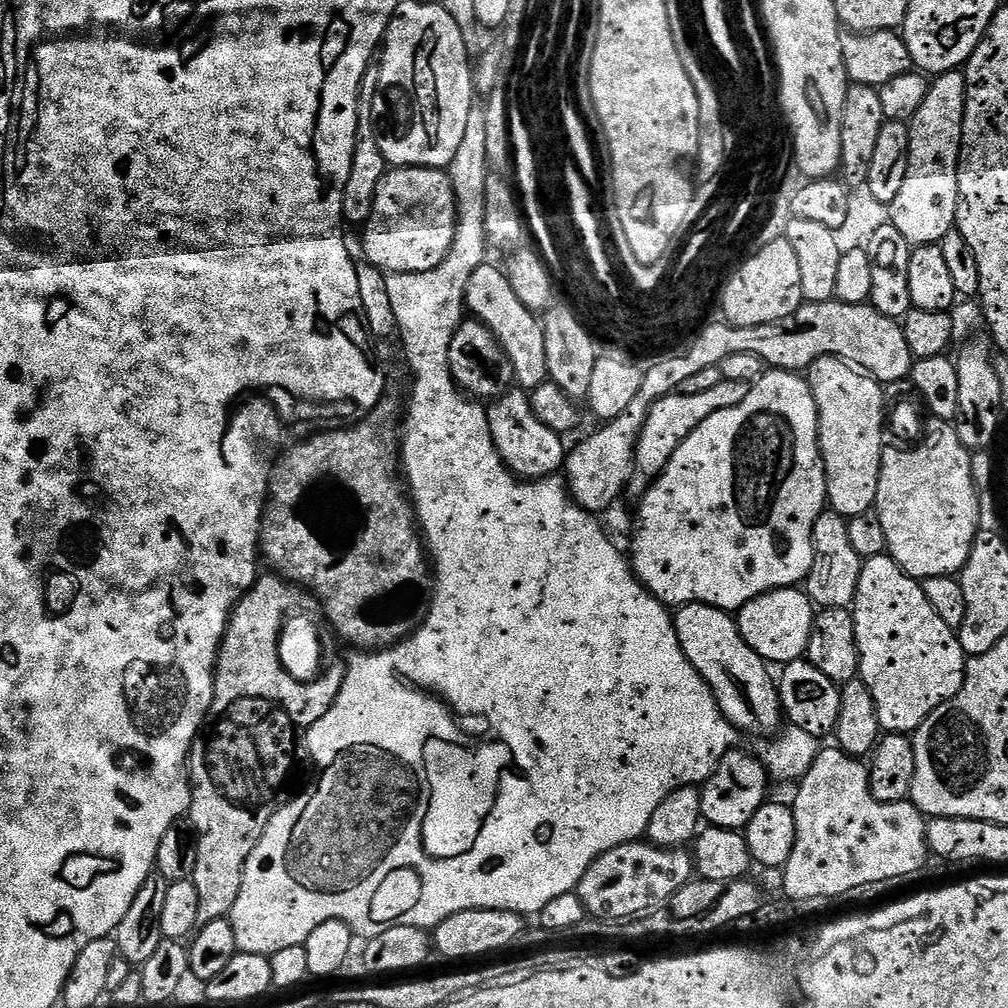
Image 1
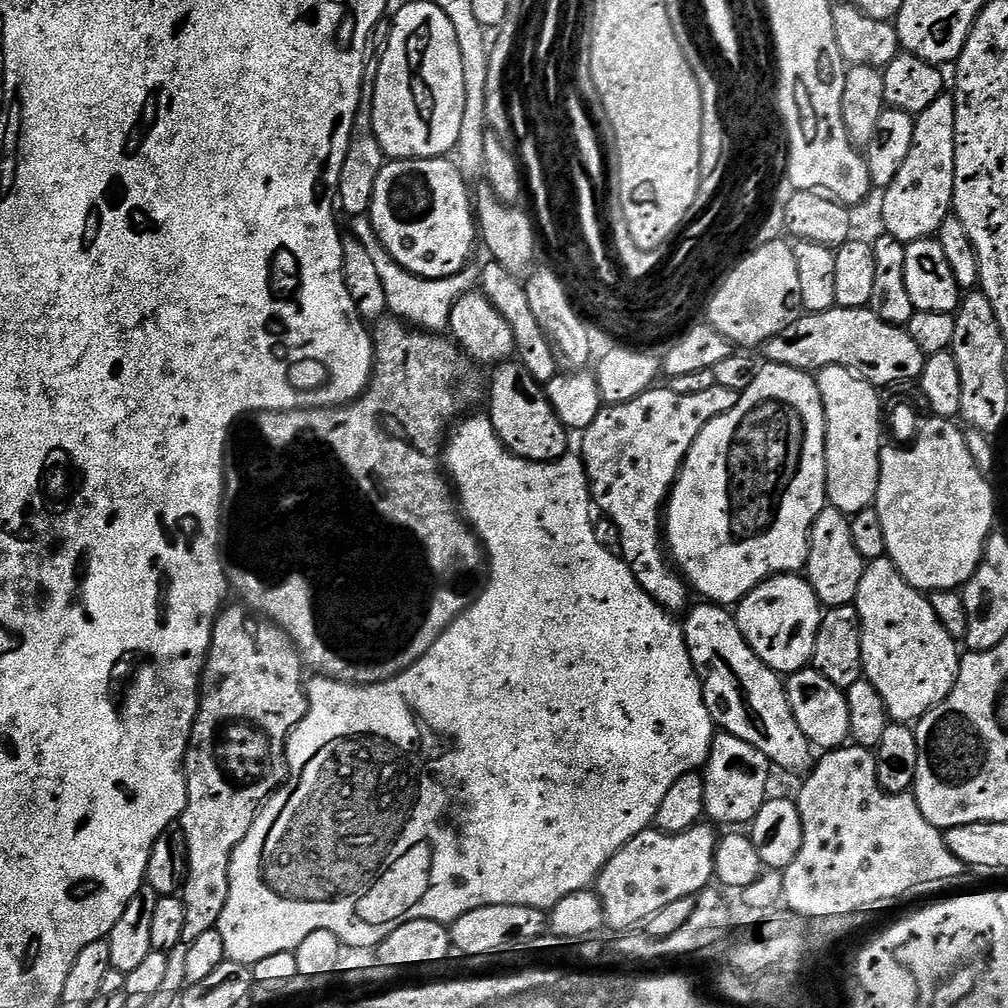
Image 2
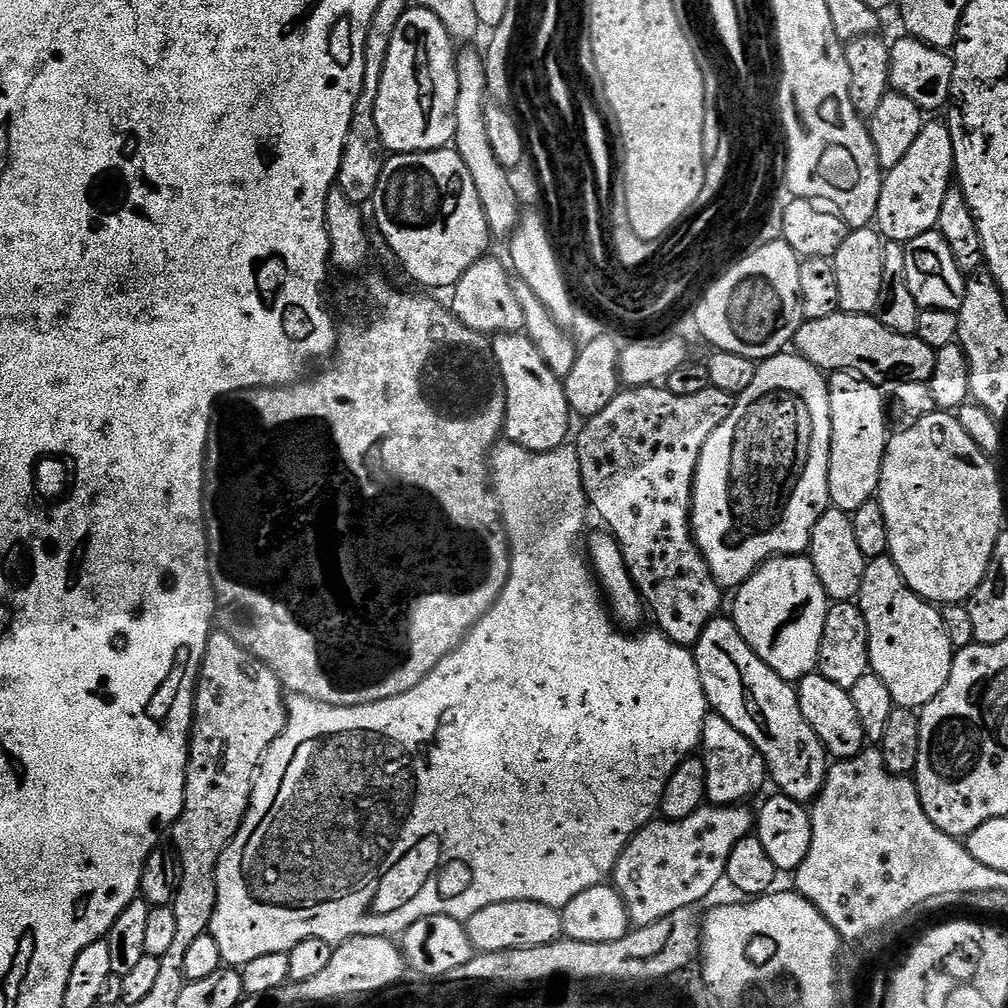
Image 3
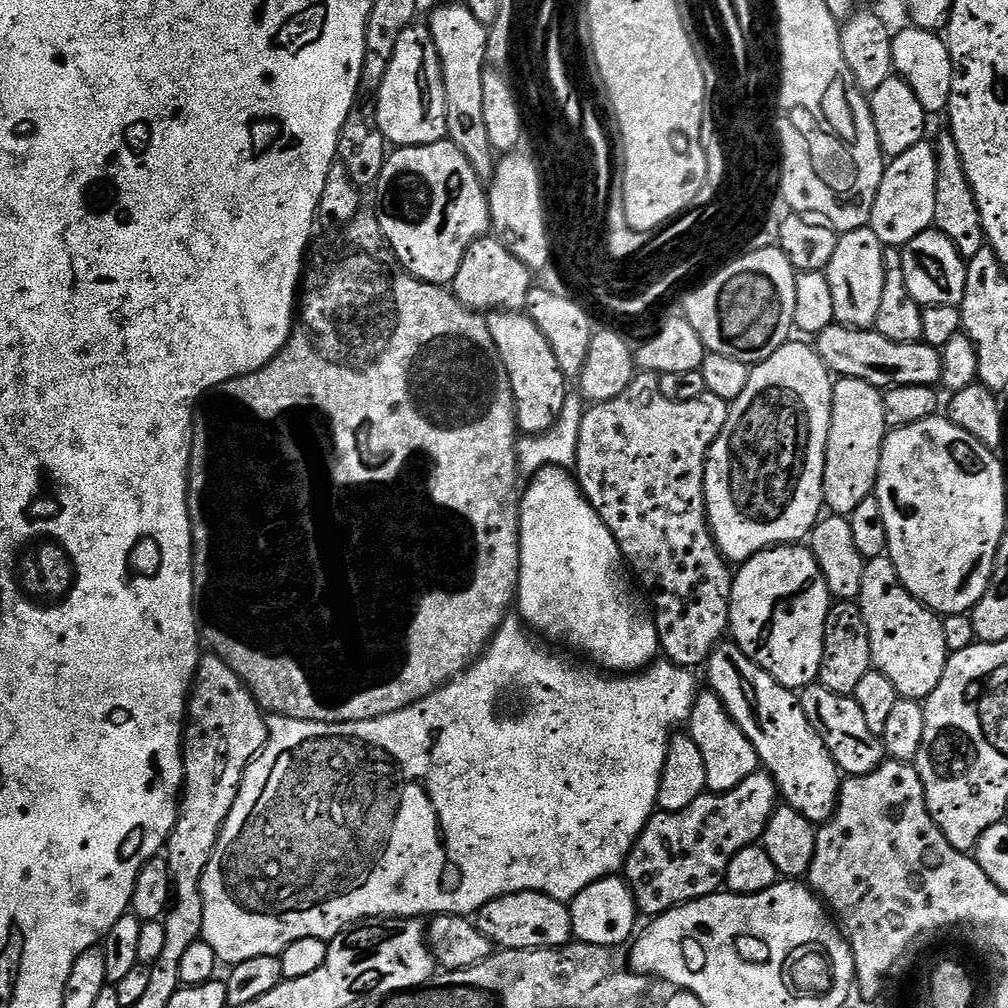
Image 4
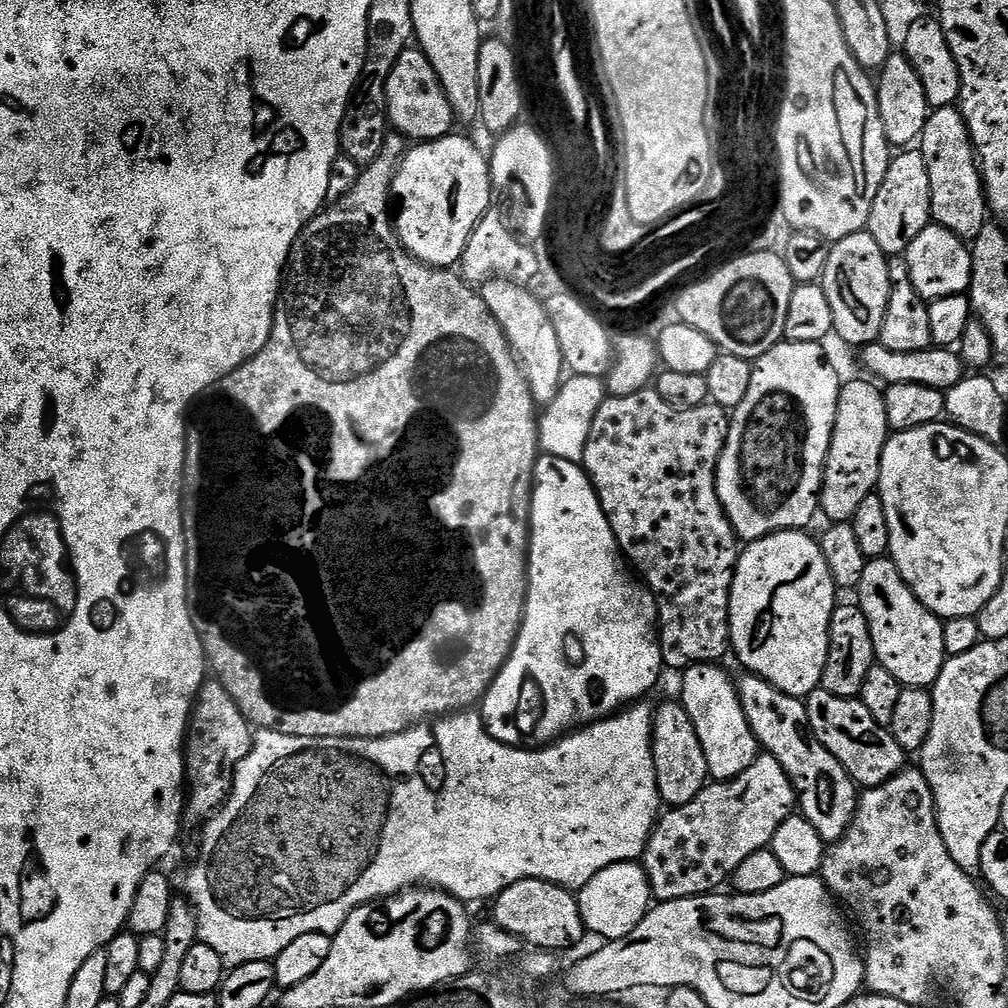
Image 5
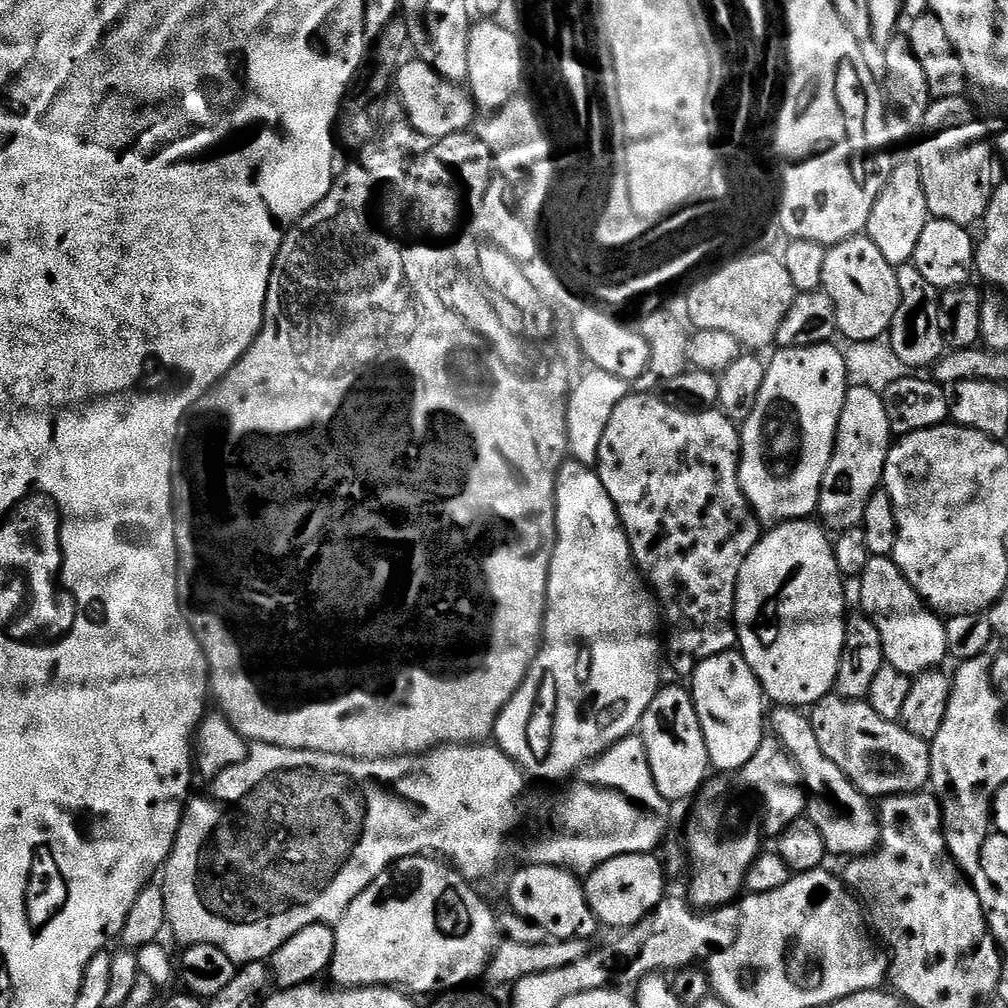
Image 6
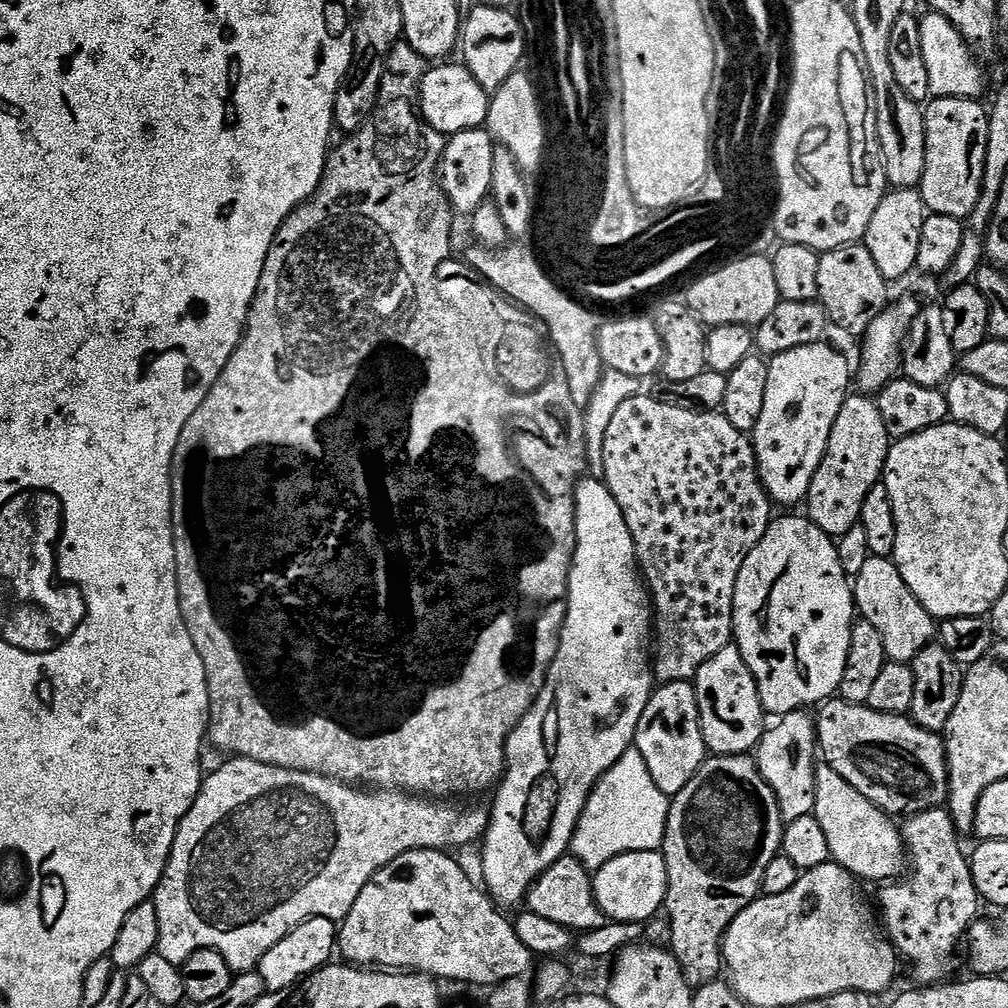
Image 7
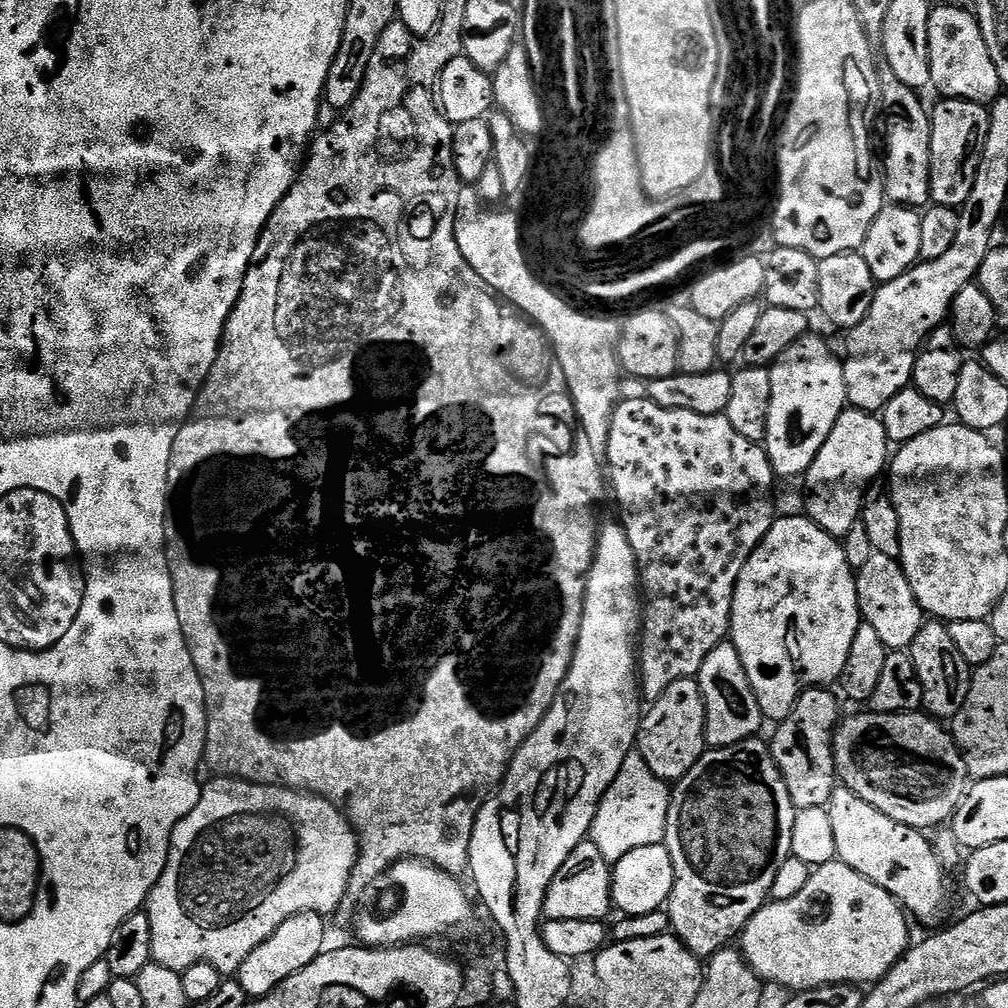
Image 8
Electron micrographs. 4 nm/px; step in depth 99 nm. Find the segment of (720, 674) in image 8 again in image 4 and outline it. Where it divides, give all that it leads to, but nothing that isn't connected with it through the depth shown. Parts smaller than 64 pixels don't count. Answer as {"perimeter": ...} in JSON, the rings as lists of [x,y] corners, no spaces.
{"perimeter":[[[704,690],[697,695],[686,728],[706,761],[707,791],[719,794],[734,790],[734,786],[746,782],[746,778],[750,778],[750,774],[761,767],[760,756],[750,738],[746,738],[746,734],[742,734],[742,730],[732,721],[731,714],[715,692]]]}

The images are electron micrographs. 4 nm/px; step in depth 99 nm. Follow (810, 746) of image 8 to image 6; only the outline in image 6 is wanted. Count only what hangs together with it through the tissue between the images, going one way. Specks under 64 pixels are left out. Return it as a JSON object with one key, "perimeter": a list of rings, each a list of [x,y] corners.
{"perimeter":[[[764,739],[762,746],[758,746],[758,754],[754,754],[754,758],[750,758],[750,762],[746,762],[746,766],[740,769],[738,779],[745,784],[745,789],[753,788],[748,790],[755,793],[758,800],[760,795],[762,828],[767,835],[769,832],[772,838],[779,838],[794,821],[805,815],[809,795],[804,787],[804,781],[800,779],[800,767],[792,761],[792,757],[779,740]]]}

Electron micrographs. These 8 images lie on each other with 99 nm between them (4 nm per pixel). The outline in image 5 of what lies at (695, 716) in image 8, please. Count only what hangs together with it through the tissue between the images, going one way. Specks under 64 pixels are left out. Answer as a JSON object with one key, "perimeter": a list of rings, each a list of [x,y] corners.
{"perimeter":[[[673,702],[655,709],[652,718],[652,753],[658,790],[665,805],[679,806],[690,802],[690,798],[694,798],[694,794],[698,794],[709,783],[706,754],[702,754],[698,730],[694,730],[694,722],[690,722],[690,714],[686,714],[683,704]]]}

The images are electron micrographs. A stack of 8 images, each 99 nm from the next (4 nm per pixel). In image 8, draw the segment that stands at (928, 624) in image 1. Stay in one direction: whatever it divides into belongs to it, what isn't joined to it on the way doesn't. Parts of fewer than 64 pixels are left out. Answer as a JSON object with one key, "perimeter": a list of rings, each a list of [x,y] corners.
{"perimeter":[[[873,555],[866,566],[856,573],[856,593],[863,623],[874,626],[874,630],[882,638],[889,650],[911,649],[914,638],[918,638],[918,630],[926,622],[926,613],[920,607],[914,590],[910,590],[910,582],[904,573],[904,567],[894,556]]]}

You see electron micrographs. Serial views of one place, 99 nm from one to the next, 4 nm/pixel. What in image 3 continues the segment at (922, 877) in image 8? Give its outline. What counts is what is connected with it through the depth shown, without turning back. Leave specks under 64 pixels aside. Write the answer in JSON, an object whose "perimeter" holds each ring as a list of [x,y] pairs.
{"perimeter":[[[717,618],[709,622],[706,630],[702,630],[702,638],[698,638],[694,645],[694,655],[709,709],[715,715],[726,718],[726,722],[730,722],[734,730],[741,732],[760,751],[764,763],[768,766],[771,783],[776,783],[780,787],[777,789],[783,795],[801,802],[815,800],[822,790],[824,779],[828,777],[830,757],[825,752],[818,734],[814,734],[806,718],[802,718],[802,706],[798,706],[795,687],[774,674],[774,670],[770,670],[770,666],[766,666],[766,662],[762,662],[762,658],[754,654],[754,650],[746,642],[746,638],[742,638],[731,618]]]}

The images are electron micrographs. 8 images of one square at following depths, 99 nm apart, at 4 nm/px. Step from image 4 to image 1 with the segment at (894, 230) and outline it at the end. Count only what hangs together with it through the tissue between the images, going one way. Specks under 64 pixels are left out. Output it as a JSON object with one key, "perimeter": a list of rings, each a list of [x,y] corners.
{"perimeter":[[[963,71],[944,72],[942,75],[935,77],[929,83],[928,93],[922,101],[922,106],[918,106],[918,114],[914,114],[908,129],[910,130],[910,154],[908,155],[908,165],[906,166],[906,179],[902,182],[902,190],[895,196],[894,202],[887,205],[886,212],[889,212],[890,222],[898,226],[898,231],[902,238],[906,238],[909,244],[919,246],[921,244],[939,244],[946,238],[946,234],[953,231],[956,226],[956,211],[958,210],[958,166],[960,165],[960,147],[962,146],[962,130],[964,129],[964,111],[966,110],[966,82],[964,81]]]}

